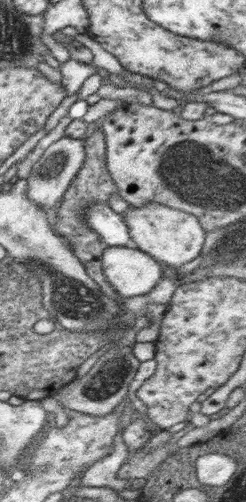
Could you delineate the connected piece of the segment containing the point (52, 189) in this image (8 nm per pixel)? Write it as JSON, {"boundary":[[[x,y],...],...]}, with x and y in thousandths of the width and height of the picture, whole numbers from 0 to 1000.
{"boundary":[[[256,273],[215,283],[179,303],[167,315],[130,333],[126,349],[110,355],[110,396],[191,418],[248,402],[272,382],[293,357],[333,335],[350,315],[337,277]]]}

